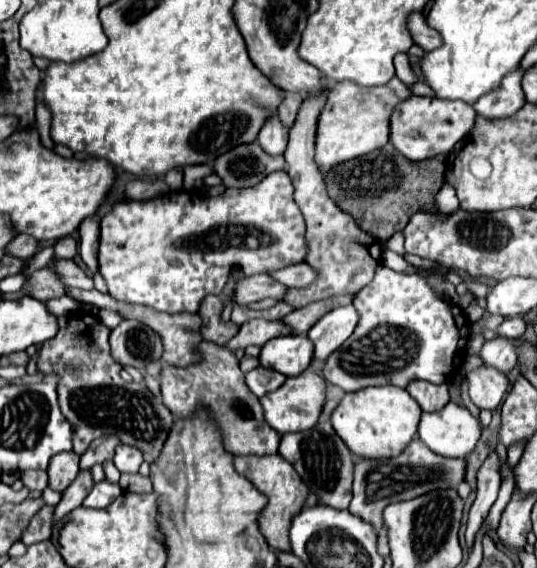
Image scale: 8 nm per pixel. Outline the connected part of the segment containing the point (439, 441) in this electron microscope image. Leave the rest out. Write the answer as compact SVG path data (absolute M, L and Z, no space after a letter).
M448 403L440 411L422 413L418 437L436 455L464 459L480 439L480 425L466 407Z

